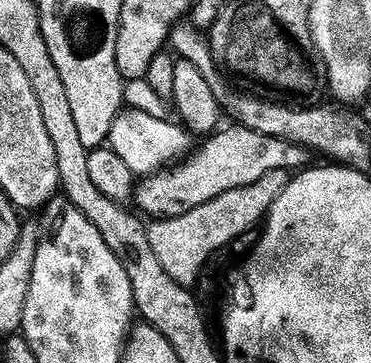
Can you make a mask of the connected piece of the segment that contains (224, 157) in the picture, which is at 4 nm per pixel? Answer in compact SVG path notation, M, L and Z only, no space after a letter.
M236 123L227 126L229 127L224 126L206 136L202 140L203 145L195 153L190 152L177 164L144 176L133 192L133 201L138 205L136 208L140 212L145 211L148 214L146 216L152 218L180 216L181 213L187 213L229 189L241 188L242 185L257 181L262 174L269 173L272 169L285 168L293 171L308 162L307 149L296 143L269 137L268 134L257 133L256 130Z

